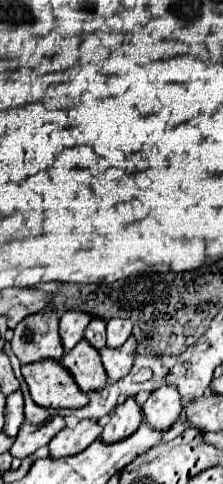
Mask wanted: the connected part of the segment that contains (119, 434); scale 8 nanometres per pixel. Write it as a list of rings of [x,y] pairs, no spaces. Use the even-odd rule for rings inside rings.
[[[134,397],[126,399],[122,405],[118,405],[112,413],[112,419],[108,421],[108,425],[104,427],[100,441],[102,443],[118,443],[130,435],[134,435],[134,431],[140,427],[142,423],[142,411],[136,405]]]

